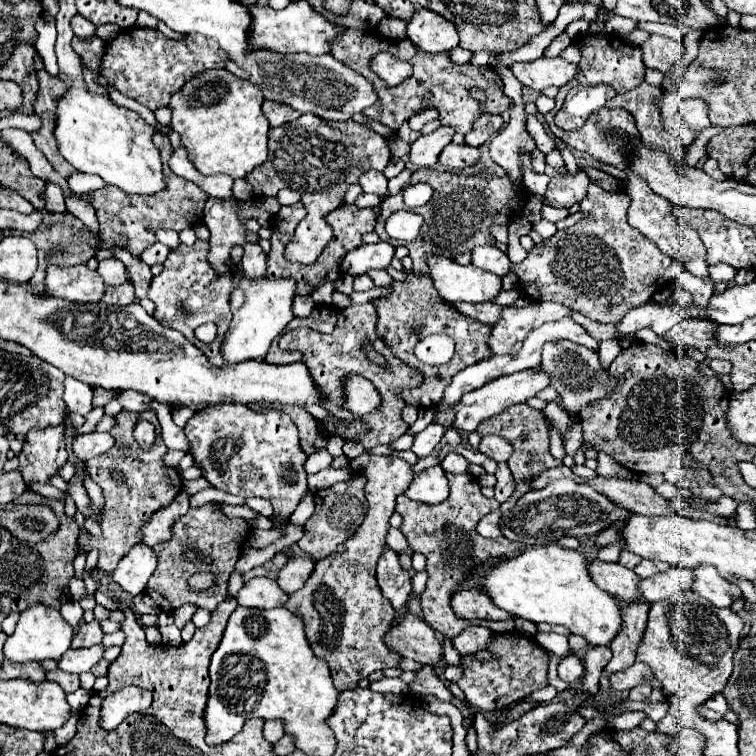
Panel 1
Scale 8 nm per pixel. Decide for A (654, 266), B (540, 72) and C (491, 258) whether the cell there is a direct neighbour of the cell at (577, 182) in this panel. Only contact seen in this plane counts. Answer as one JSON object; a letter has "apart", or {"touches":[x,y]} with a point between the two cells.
{"A":{"touches":[584,193]},"B":"apart","C":"apart"}

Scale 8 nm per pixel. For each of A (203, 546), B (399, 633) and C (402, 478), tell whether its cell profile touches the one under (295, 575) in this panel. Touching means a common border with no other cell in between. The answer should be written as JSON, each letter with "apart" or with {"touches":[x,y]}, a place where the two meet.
{"A":"apart","B":"apart","C":{"touches":[305,580]}}

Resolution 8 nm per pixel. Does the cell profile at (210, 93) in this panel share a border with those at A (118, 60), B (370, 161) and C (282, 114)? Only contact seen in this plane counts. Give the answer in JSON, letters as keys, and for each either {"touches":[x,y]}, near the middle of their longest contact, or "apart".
{"A":{"touches":[190,79]},"B":{"touches":[266,155]},"C":{"touches":[264,115]}}

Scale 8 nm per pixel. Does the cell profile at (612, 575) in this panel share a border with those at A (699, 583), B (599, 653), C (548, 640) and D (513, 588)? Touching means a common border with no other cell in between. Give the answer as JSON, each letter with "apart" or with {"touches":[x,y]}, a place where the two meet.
{"A":"apart","B":"apart","C":"apart","D":{"touches":[599,586]}}

